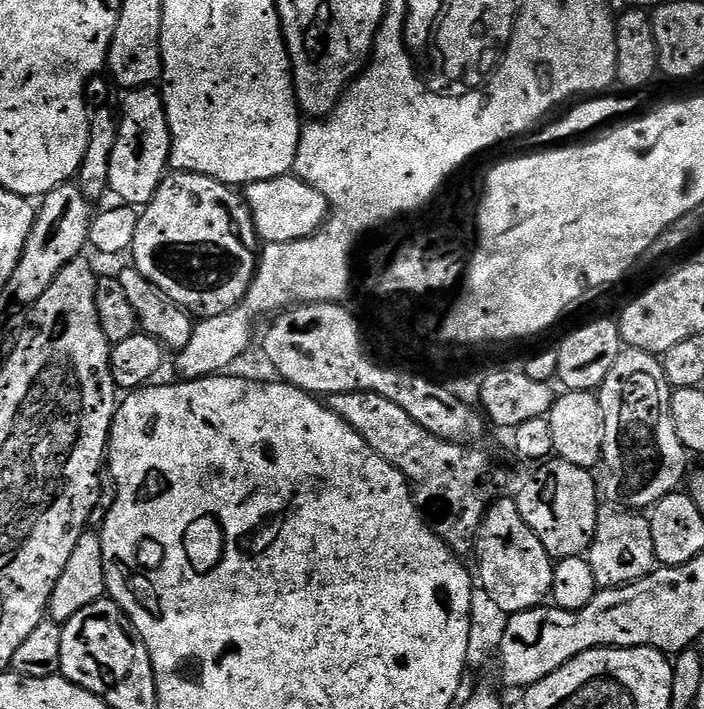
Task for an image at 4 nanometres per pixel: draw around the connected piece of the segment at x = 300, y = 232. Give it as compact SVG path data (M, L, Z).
M294 174L249 184L243 189L242 195L252 215L256 235L264 244L294 242L313 236L324 227L330 215L326 197Z

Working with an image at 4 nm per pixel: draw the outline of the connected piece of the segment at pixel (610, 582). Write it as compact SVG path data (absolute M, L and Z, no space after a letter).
M604 506L596 513L596 529L586 559L594 570L594 578L600 588L620 588L623 584L634 584L656 571L658 561L654 554L654 538L648 525L649 517L636 510L621 510L616 506Z

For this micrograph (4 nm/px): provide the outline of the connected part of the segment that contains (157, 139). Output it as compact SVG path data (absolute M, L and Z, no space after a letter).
M155 87L134 88L125 96L128 97L125 98L124 105L119 105L118 108L120 129L114 142L114 154L110 154L108 187L111 195L116 195L120 199L117 201L125 205L147 206L170 168L170 126L163 95Z

